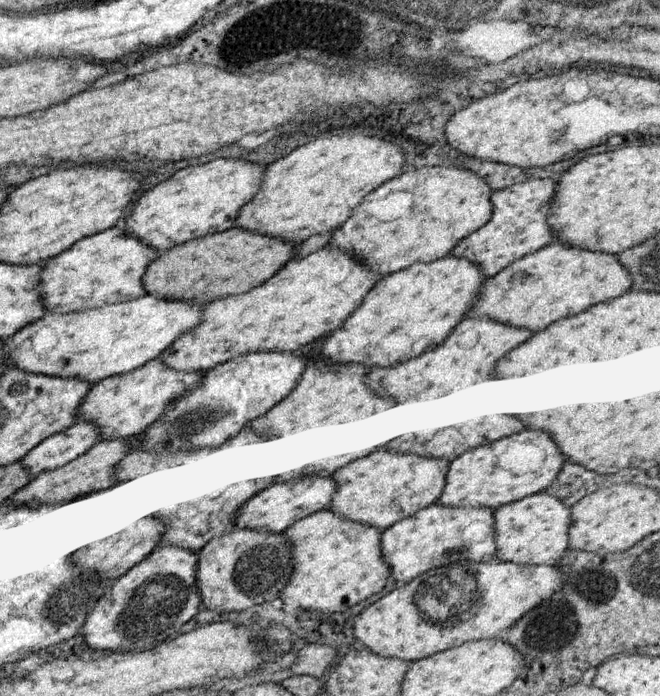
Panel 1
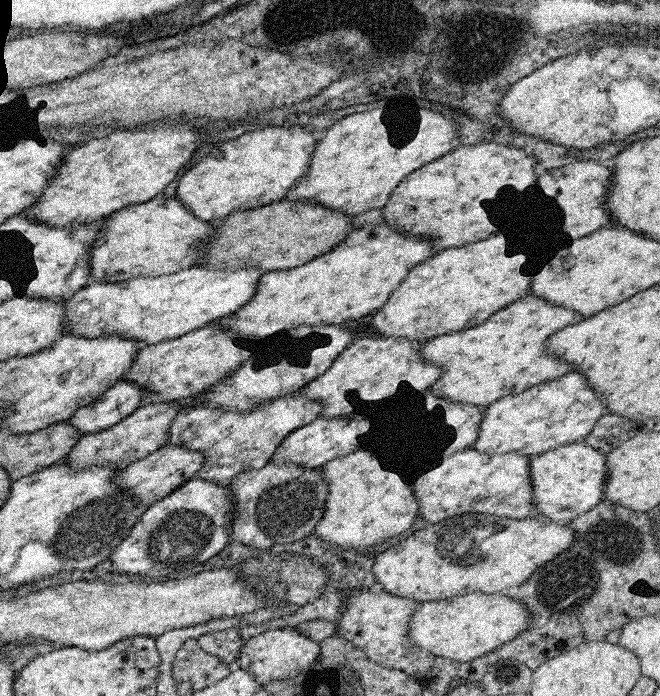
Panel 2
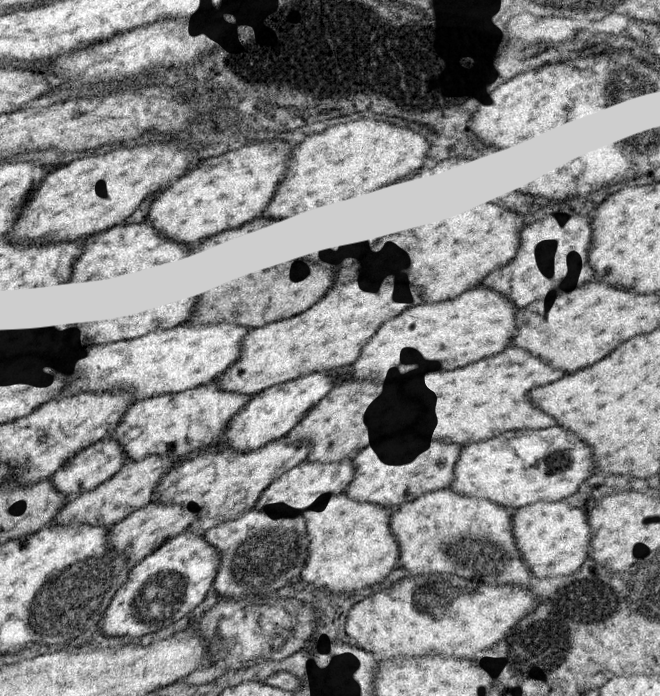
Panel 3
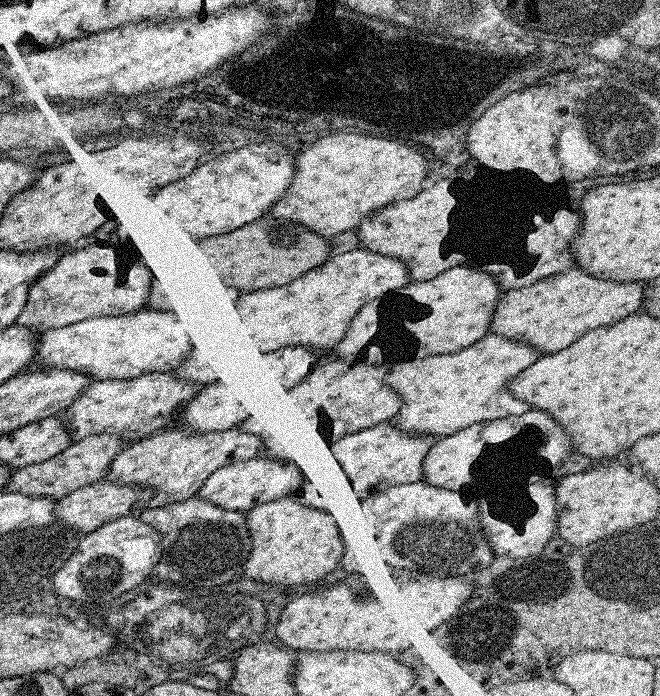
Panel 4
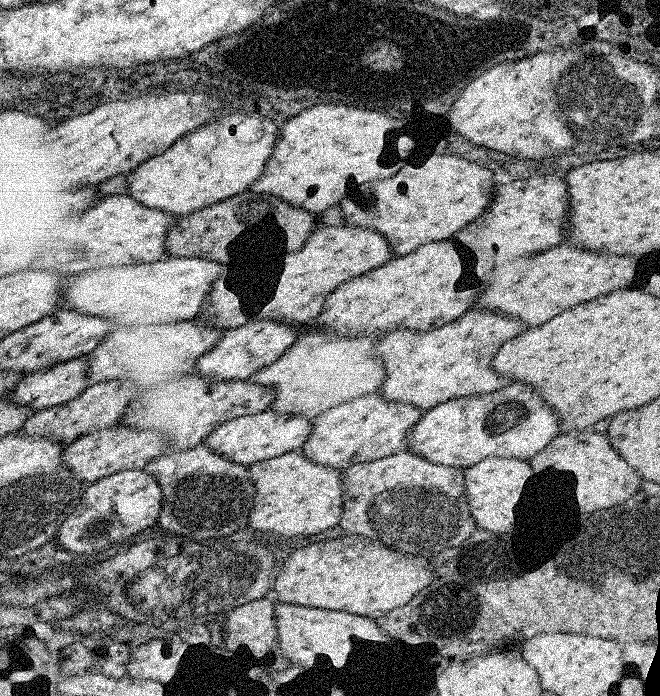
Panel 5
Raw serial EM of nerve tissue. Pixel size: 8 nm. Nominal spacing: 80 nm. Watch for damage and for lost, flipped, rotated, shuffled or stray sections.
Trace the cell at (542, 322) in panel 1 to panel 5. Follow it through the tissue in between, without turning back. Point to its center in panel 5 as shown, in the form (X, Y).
(531, 290)

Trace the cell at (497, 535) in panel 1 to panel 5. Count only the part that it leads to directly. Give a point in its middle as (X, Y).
(499, 491)

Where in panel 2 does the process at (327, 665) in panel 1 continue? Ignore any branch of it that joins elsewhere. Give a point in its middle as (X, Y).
(327, 605)

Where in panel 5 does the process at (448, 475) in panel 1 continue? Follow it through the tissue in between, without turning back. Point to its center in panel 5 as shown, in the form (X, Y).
(511, 423)

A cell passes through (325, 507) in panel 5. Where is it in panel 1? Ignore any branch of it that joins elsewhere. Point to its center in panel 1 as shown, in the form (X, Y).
(335, 563)

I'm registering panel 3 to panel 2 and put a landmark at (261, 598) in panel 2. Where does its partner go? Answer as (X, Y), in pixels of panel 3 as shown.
(236, 650)

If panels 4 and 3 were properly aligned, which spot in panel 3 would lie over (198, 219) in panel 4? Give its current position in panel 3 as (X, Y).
(208, 217)

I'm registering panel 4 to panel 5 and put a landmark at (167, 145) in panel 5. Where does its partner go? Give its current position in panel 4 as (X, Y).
(191, 172)

